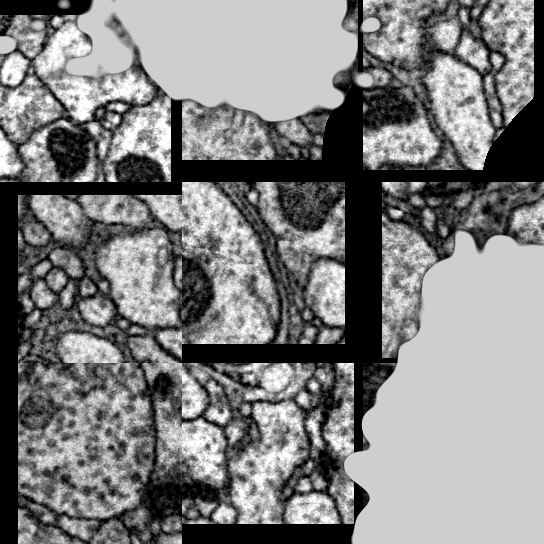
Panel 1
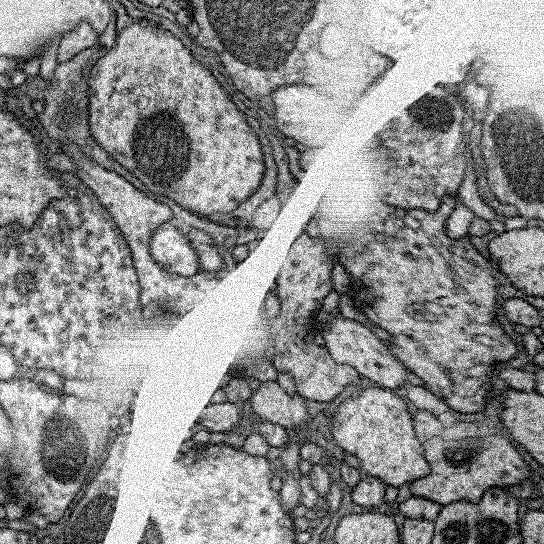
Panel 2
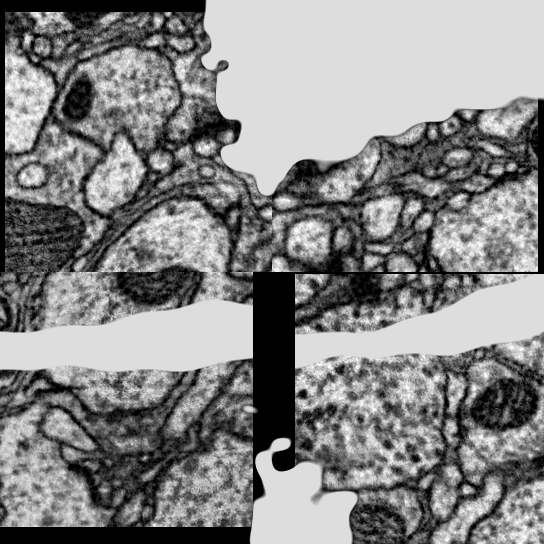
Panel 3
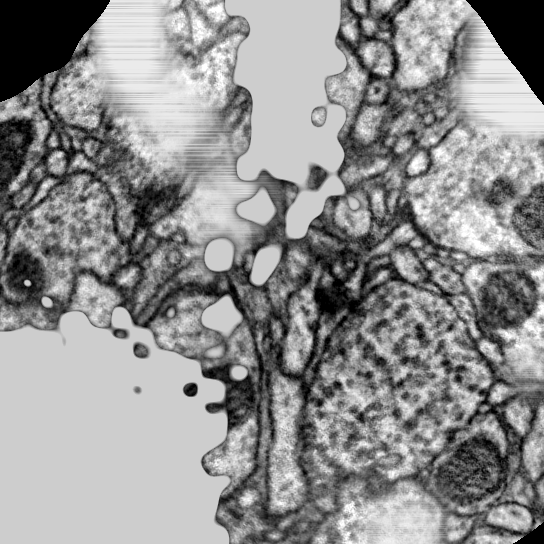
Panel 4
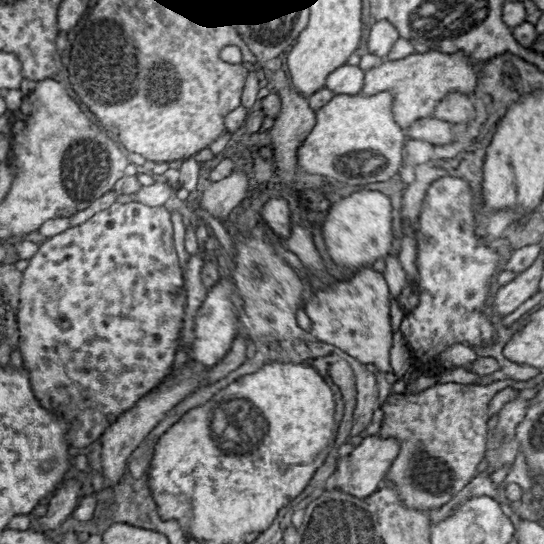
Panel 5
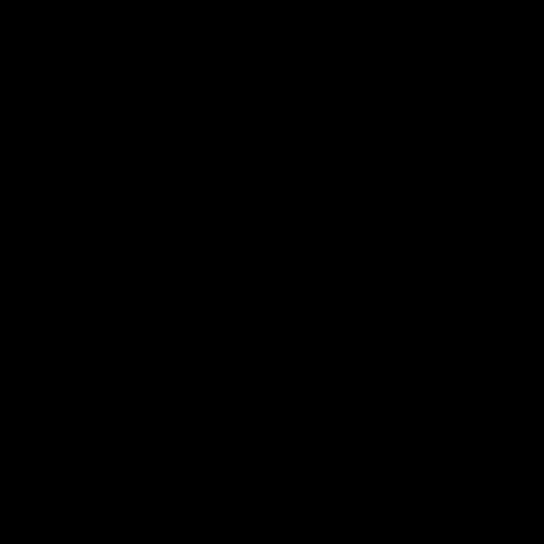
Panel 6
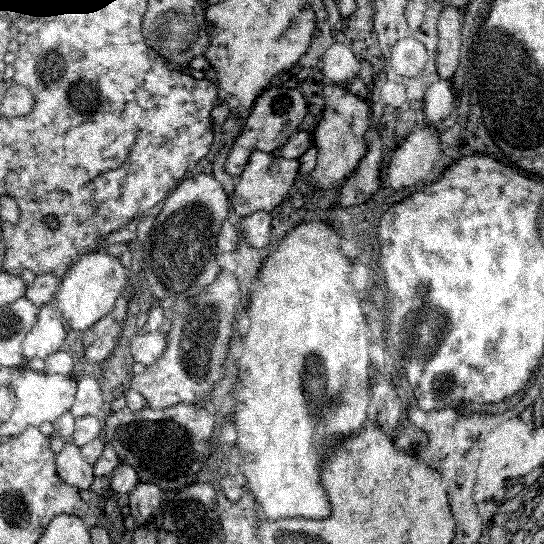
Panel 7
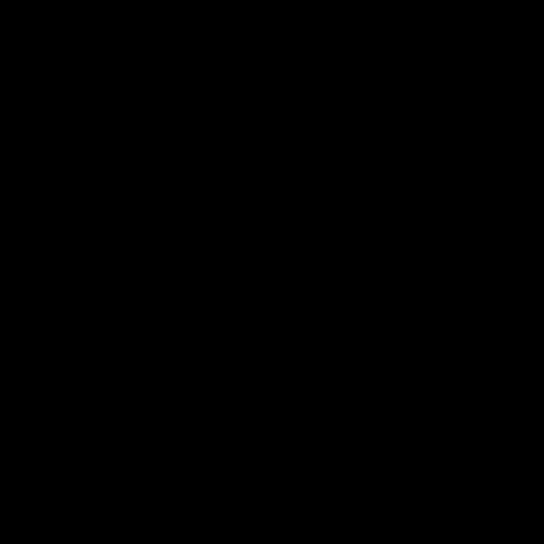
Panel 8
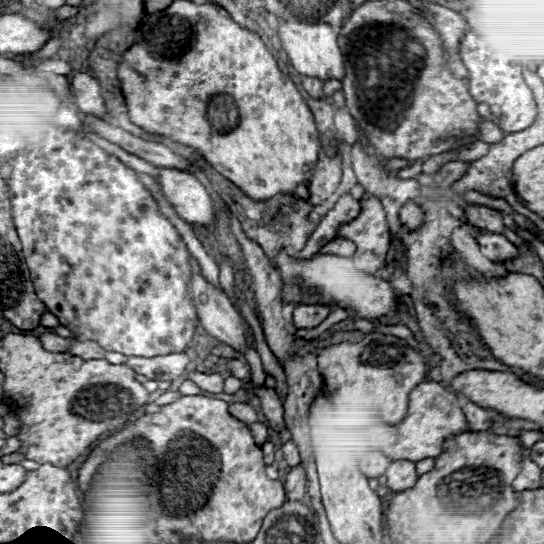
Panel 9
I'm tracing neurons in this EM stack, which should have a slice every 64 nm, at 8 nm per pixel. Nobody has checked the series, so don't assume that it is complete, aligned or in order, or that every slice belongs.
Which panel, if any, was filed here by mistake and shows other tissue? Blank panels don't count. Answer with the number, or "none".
7

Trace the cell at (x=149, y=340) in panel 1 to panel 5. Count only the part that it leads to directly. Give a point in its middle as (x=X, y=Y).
(x=399, y=50)

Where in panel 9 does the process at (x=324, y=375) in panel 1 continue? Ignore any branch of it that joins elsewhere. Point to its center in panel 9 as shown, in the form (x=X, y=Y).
(x=369, y=233)

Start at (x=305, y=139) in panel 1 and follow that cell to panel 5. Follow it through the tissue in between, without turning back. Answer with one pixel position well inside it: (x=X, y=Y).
(x=508, y=297)

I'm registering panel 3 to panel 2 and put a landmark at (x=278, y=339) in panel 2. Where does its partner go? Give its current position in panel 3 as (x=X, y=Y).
(x=323, y=198)

